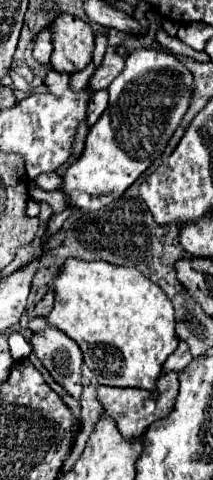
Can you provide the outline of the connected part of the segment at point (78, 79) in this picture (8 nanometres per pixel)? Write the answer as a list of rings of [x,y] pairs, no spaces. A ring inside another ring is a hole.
[[[91,62],[86,68],[82,71],[72,73],[70,87],[74,89],[74,91],[80,91],[87,85],[87,81],[94,74],[96,68]]]

